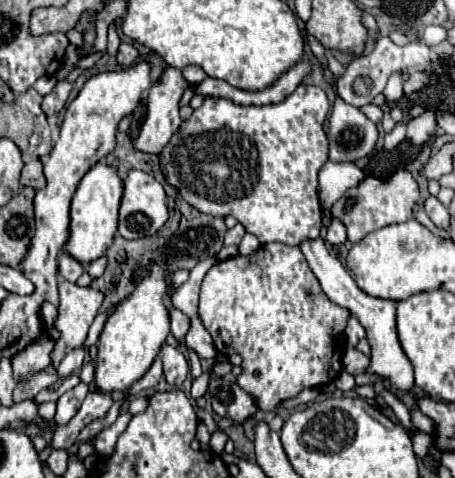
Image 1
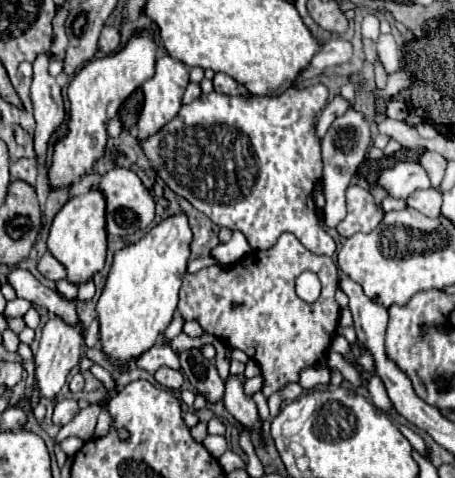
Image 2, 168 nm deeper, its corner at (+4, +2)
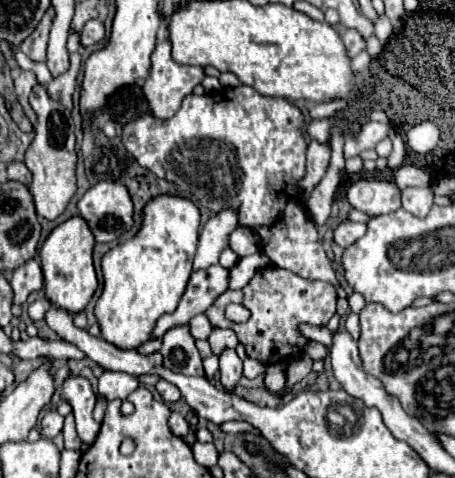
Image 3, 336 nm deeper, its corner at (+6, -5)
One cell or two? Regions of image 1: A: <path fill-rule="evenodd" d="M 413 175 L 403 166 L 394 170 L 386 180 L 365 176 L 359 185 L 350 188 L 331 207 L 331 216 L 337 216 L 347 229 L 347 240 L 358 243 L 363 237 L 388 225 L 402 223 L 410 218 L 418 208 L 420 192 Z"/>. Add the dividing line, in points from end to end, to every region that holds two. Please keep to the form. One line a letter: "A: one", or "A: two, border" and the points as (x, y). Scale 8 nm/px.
A: one

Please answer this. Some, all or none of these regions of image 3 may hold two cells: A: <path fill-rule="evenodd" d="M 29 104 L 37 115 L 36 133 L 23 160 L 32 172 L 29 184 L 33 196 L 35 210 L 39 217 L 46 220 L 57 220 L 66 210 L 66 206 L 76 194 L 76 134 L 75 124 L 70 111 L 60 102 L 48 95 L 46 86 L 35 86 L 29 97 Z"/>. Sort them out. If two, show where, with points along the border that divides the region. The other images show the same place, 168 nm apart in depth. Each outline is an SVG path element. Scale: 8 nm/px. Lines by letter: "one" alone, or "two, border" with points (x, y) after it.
A: one

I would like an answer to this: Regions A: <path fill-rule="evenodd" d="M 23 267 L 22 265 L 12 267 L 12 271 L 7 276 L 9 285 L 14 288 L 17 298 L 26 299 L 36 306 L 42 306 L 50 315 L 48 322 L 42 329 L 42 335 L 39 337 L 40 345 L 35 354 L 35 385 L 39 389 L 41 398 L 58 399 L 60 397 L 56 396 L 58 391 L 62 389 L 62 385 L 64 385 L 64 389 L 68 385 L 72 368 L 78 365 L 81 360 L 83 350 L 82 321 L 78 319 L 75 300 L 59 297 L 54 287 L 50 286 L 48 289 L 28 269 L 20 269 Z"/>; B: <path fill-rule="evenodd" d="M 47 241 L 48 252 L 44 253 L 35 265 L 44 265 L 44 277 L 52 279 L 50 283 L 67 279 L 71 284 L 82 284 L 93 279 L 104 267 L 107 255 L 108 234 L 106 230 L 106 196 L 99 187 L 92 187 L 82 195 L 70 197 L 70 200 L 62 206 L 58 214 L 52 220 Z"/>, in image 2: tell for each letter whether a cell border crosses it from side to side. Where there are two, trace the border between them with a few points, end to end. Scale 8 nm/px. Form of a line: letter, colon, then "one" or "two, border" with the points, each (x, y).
A: two, border (50, 315), (58, 315), (68, 323), (75, 323), (79, 320)
B: two, border (48, 252), (63, 266), (66, 278)

